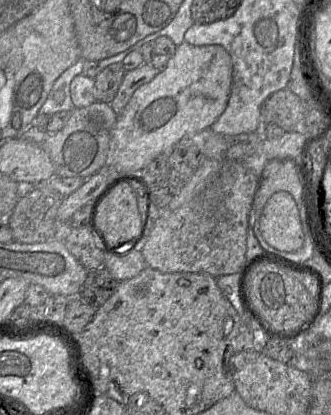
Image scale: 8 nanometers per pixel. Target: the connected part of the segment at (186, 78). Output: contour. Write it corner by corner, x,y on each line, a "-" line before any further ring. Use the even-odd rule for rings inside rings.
183,42
169,58
167,67
149,83
139,87
117,117
112,130
106,166
117,173
142,172
156,157
168,154
181,140
211,129
225,111
232,86
232,59
220,45
194,46

